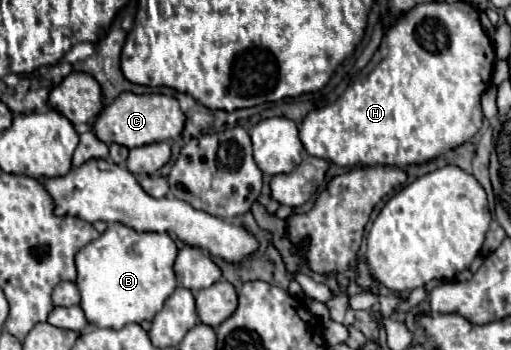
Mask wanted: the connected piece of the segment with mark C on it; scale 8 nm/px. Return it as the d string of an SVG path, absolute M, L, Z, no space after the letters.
M123 92L119 94L95 120L93 130L97 138L105 144L123 144L127 148L137 148L153 142L163 142L163 140L173 140L183 132L185 126L185 114L179 108L177 98L165 96L165 94L133 94L133 92Z

